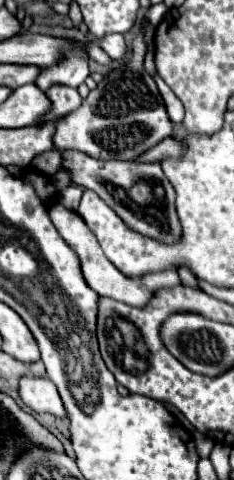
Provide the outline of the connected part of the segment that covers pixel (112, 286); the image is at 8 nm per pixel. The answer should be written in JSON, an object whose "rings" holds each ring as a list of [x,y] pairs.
{"rings":[[[54,204],[50,210],[50,220],[54,222],[54,228],[58,230],[58,234],[62,236],[62,240],[76,252],[78,260],[80,260],[80,270],[82,270],[82,276],[86,280],[86,284],[100,296],[108,296],[108,298],[114,298],[114,300],[120,300],[124,304],[130,304],[134,307],[144,307],[148,303],[148,298],[152,298],[154,290],[162,288],[162,286],[176,286],[180,284],[180,278],[178,278],[178,272],[174,268],[168,268],[168,270],[162,270],[162,272],[154,272],[154,274],[144,274],[138,278],[128,278],[124,276],[120,270],[116,270],[116,266],[104,256],[94,232],[86,226],[86,222],[72,210],[64,208],[62,204]]]}

